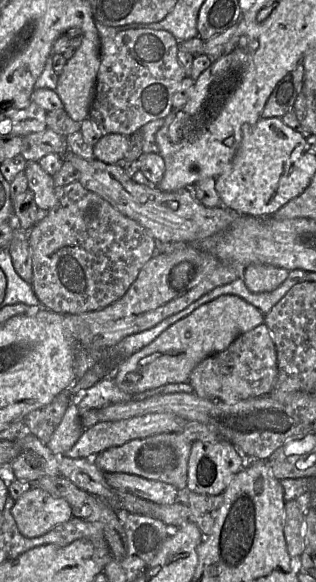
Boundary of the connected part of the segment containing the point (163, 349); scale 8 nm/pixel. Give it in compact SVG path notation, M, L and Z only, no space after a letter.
M221 295L171 325L146 347L120 359L111 376L121 390L130 394L188 382L192 370L203 359L227 349L240 334L252 330L264 320L265 315L241 297Z

